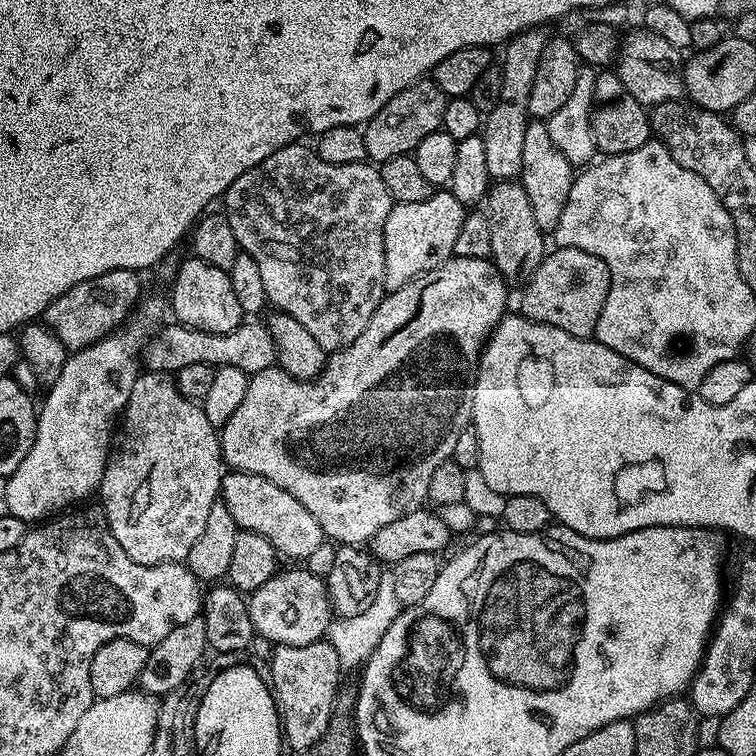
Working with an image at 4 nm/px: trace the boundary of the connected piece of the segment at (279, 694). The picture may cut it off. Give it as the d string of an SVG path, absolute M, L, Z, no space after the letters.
M327 639L314 642L310 646L278 644L273 647L266 665L272 697L276 699L276 708L280 711L283 743L297 750L314 746L314 742L318 742L318 738L326 734L326 726L330 726L336 693L342 687L342 659L338 650Z

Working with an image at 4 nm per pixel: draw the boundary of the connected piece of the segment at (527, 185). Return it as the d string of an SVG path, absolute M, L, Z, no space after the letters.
M533 119L526 126L522 145L522 170L518 182L524 187L526 198L530 198L530 210L534 210L534 222L545 234L555 233L558 218L566 210L566 198L570 198L570 186L574 179L574 166L554 146L550 130L543 120Z

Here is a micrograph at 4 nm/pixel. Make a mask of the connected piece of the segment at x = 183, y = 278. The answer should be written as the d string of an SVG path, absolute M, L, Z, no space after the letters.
M188 258L172 280L170 312L171 315L172 312L176 315L173 316L175 323L185 324L194 330L202 330L206 334L233 332L246 320L242 306L238 306L238 298L234 295L234 286L230 286L227 271L195 258Z

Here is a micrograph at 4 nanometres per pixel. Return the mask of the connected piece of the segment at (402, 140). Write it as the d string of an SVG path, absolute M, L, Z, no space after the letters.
M430 78L418 80L406 90L394 94L374 118L363 125L362 131L366 138L366 154L368 160L381 165L390 158L398 158L415 153L418 142L426 138L426 134L441 131L442 114L446 110L449 97Z

